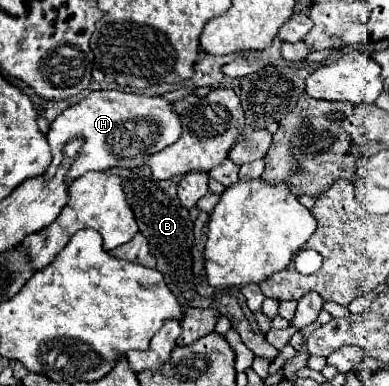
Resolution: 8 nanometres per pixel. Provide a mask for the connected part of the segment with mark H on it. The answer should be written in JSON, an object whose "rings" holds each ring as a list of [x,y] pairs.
{"rings":[[[91,91],[77,105],[67,107],[47,131],[47,143],[53,161],[45,173],[51,179],[63,161],[63,147],[73,139],[83,139],[83,145],[67,171],[67,181],[81,177],[87,171],[107,171],[113,167],[141,167],[145,157],[175,143],[181,135],[179,115],[173,113],[171,103],[161,97],[145,97],[123,91]]]}

